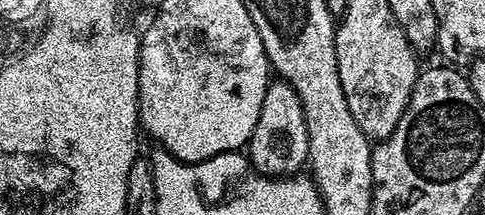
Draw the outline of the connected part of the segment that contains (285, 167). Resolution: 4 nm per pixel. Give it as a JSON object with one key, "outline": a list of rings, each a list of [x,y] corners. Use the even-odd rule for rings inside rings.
{"outline":[[[282,80],[268,81],[265,100],[261,100],[261,116],[257,116],[257,128],[247,141],[245,153],[251,159],[258,174],[269,178],[289,178],[308,165],[309,132],[305,128],[305,112],[295,89]]]}

